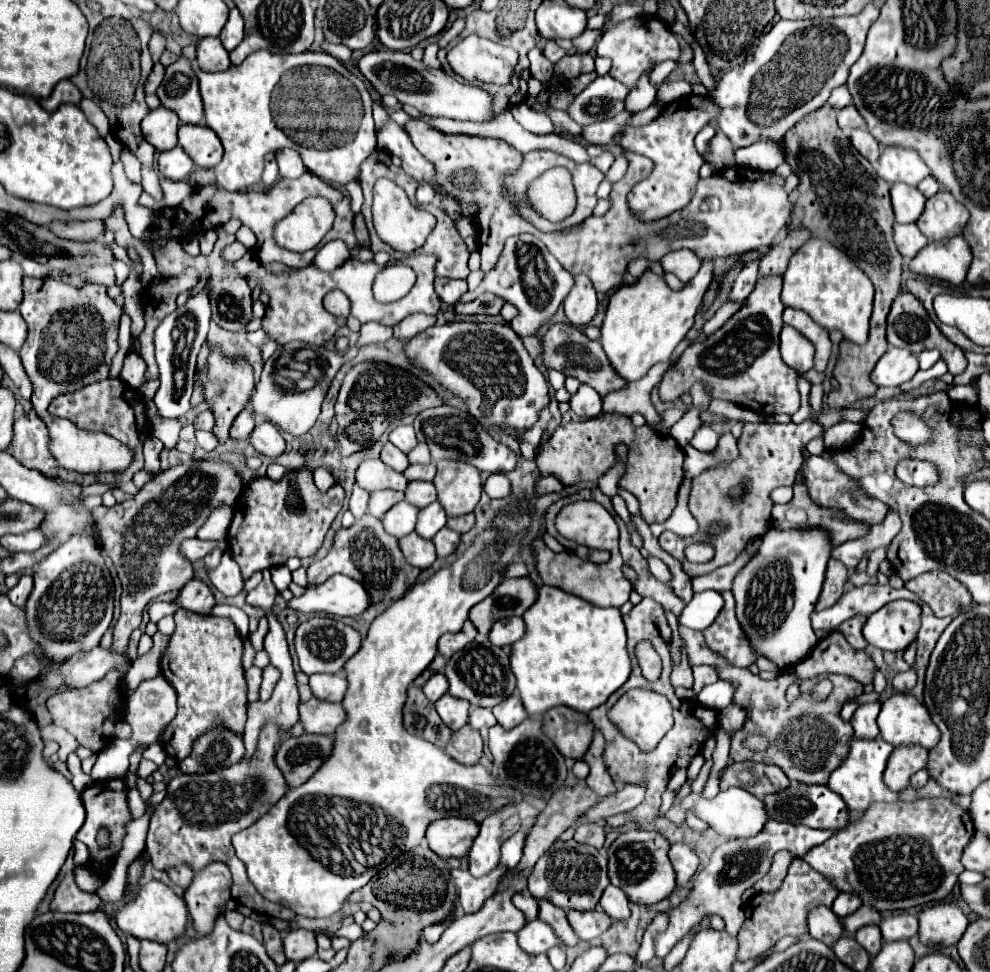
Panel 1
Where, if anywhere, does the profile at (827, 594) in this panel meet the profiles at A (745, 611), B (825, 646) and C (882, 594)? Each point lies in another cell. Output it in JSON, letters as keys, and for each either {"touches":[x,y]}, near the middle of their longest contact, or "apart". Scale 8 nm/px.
{"A":{"touches":[822,583]},"B":"apart","C":{"touches":[833,605]}}

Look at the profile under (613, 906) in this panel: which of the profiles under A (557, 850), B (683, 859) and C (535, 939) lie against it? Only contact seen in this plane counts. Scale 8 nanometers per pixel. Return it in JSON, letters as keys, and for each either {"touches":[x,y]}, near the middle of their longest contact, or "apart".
{"A":{"touches":[602,894]},"B":"apart","C":"apart"}

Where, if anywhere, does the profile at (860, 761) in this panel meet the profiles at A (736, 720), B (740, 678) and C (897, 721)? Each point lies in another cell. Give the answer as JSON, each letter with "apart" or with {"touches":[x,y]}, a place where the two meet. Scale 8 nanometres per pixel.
{"A":"apart","B":{"touches":[842,761]},"C":{"touches":[886,740]}}

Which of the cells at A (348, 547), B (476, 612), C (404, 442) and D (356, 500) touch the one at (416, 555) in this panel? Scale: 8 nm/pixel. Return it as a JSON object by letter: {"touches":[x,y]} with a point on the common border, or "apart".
{"A":{"touches":[404,557]},"B":"apart","C":"apart","D":"apart"}

